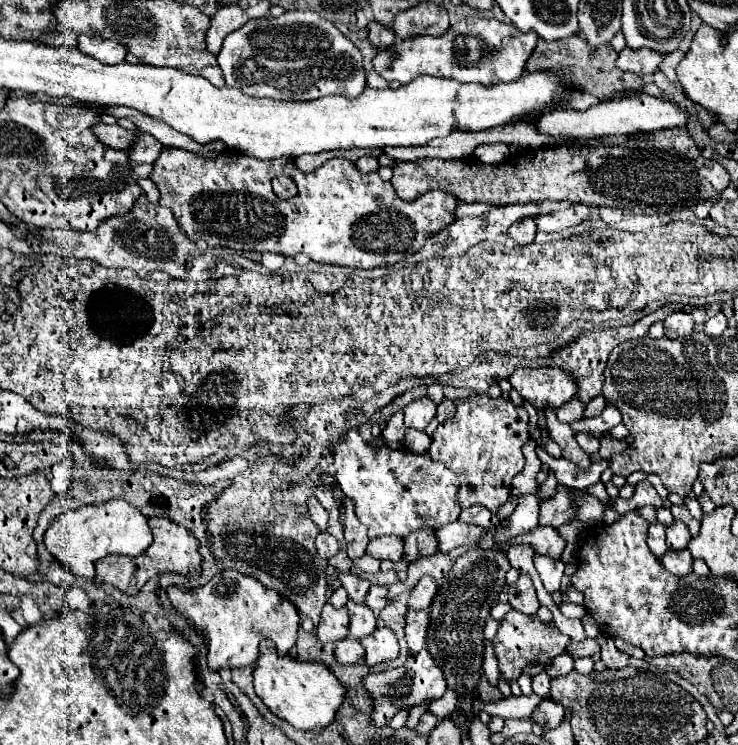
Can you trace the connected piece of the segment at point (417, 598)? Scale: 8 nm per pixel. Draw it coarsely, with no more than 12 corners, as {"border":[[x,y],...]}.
{"border":[[422,577],[410,593],[410,609],[428,609],[438,591],[432,577]]}

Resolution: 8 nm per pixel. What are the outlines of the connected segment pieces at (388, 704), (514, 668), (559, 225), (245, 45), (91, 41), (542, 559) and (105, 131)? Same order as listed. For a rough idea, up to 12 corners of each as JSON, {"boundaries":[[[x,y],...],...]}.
{"boundaries":[[[426,649],[402,667],[368,675],[372,723],[440,699],[442,665]],[[508,611],[492,639],[500,673],[566,653],[554,623]],[[572,209],[534,217],[538,231],[562,231],[578,225]],[[316,11],[250,19],[224,39],[250,97],[354,99],[358,47]],[[78,35],[78,51],[106,65],[122,63],[124,47]],[[534,555],[534,567],[548,593],[560,589],[564,563]],[[98,123],[90,131],[106,147],[126,149],[134,135],[114,125]]]}

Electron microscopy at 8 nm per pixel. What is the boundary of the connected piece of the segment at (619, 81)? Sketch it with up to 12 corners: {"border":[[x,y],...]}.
{"border":[[580,35],[540,39],[526,71],[564,71],[596,97],[640,91],[636,73],[616,67],[610,47]]}

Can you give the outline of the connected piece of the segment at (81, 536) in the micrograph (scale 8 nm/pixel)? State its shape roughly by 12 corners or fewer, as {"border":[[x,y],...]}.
{"border":[[126,501],[64,511],[44,535],[74,575],[136,557],[152,543],[148,519]]}

